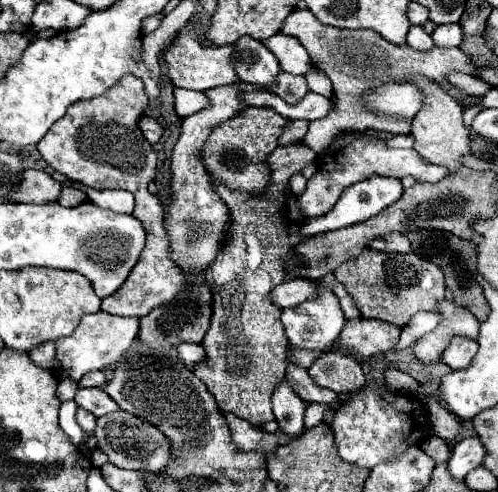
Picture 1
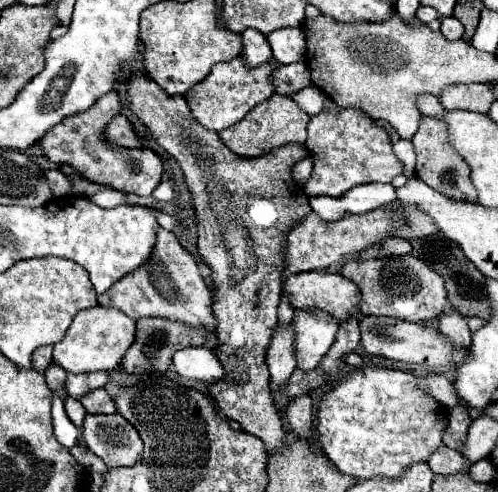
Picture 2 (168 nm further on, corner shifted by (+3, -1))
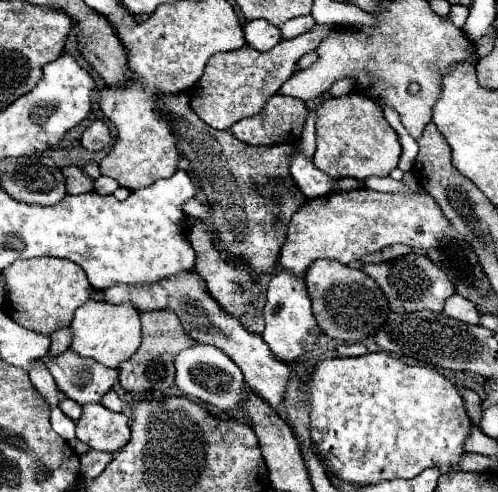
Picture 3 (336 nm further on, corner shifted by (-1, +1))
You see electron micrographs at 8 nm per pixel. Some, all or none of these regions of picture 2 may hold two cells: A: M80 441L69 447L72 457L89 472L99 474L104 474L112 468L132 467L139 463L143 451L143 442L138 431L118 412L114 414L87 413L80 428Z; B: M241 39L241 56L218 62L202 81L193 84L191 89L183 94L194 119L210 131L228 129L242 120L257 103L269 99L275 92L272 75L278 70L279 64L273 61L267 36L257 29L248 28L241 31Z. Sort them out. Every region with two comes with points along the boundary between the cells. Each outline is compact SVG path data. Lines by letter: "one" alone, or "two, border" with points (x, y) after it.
A: two, border (80, 442), (87, 446), (108, 468)
B: two, border (240, 56), (249, 67), (267, 60), (272, 61)

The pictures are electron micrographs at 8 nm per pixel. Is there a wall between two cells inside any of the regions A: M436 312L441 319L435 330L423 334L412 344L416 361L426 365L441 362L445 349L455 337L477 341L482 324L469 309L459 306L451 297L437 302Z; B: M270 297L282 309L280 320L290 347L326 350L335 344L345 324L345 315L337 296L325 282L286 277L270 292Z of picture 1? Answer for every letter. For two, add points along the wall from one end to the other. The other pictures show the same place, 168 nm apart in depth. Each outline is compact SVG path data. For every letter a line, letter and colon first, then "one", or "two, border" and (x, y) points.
A: one
B: two, border (316, 282), (315, 294), (312, 297), (301, 301), (297, 305), (282, 309)

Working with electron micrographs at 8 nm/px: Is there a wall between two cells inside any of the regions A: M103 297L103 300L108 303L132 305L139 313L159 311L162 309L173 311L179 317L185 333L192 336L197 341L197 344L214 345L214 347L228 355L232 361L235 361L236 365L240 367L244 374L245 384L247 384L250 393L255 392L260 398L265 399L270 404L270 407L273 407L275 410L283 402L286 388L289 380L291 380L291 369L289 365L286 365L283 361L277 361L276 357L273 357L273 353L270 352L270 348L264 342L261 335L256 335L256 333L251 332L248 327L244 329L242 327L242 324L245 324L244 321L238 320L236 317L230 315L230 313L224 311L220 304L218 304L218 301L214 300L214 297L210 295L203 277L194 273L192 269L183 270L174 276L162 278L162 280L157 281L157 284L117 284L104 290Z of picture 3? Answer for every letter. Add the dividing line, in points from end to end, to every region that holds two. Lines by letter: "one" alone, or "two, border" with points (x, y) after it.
A: one

